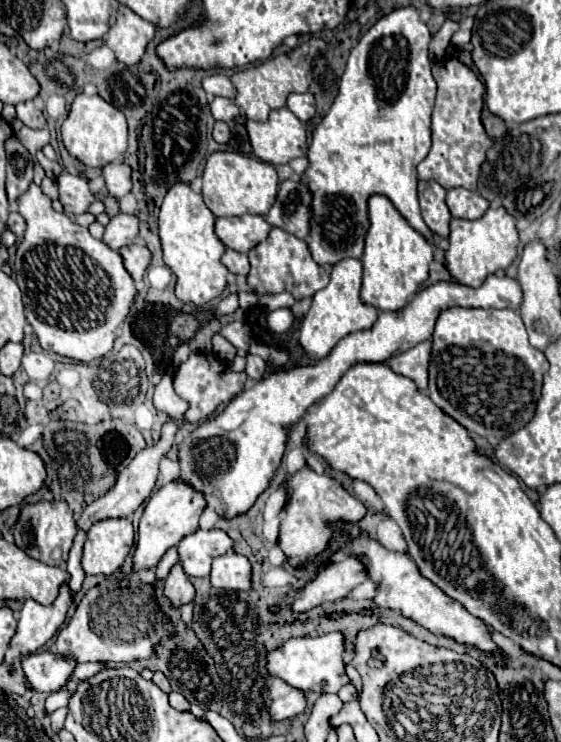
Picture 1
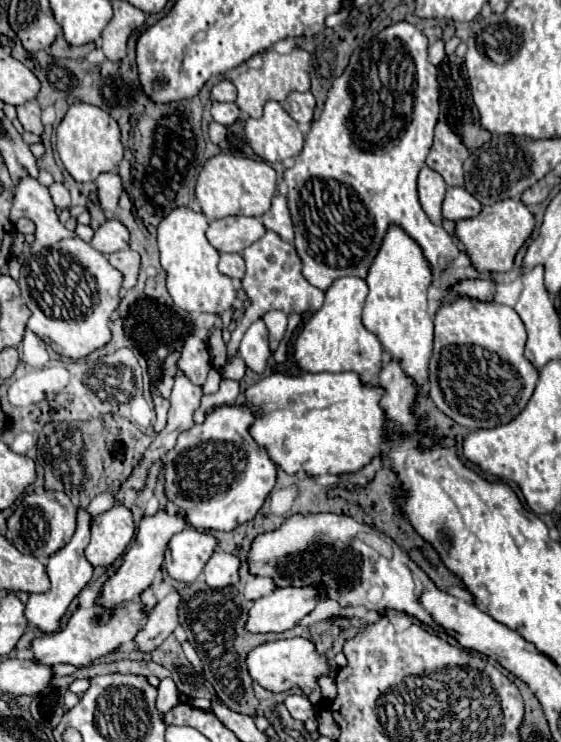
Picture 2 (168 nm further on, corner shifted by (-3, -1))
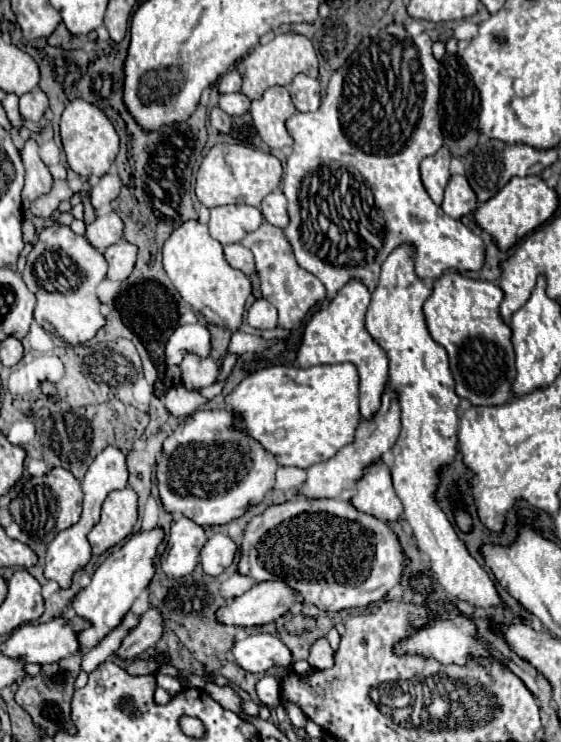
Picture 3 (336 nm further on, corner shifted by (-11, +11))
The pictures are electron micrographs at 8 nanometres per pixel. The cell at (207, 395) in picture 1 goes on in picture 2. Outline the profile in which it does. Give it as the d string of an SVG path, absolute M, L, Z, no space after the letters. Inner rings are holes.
M189 334L183 342L177 368L193 382L203 386L213 364L208 352L207 342L195 334Z

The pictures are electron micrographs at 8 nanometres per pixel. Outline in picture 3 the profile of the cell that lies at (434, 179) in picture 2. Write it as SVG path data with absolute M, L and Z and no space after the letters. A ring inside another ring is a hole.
M439 148L433 156L427 156L421 162L421 180L423 180L423 186L425 186L427 194L431 196L431 200L437 206L441 206L445 186L447 186L447 182L451 178L451 174L449 174L449 162L451 162L451 152L447 148Z

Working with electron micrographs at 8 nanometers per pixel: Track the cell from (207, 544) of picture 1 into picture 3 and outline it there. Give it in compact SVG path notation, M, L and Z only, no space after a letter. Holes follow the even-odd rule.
M175 514L167 538L167 552L163 558L165 574L169 578L191 574L199 564L199 552L205 542L205 530L199 524L187 520L181 514Z

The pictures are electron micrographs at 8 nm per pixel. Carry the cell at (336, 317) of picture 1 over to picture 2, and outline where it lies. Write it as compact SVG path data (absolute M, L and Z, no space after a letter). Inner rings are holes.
M345 276L333 282L325 292L325 304L303 326L295 340L295 360L303 372L357 372L363 384L373 384L381 370L383 348L375 334L361 324L361 312L367 296L367 284L361 278Z

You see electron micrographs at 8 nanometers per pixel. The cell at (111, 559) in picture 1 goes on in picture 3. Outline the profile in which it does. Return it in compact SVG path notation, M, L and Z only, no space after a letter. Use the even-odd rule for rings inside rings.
M133 488L115 490L103 502L101 520L89 532L89 544L93 554L103 554L105 550L117 546L125 536L133 532L137 522L137 494Z

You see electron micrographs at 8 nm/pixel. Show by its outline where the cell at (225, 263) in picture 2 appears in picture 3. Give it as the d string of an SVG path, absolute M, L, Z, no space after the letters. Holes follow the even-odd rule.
M227 244L223 250L225 250L225 260L229 262L229 266L241 270L247 276L255 274L255 262L249 248L245 248L243 244Z

